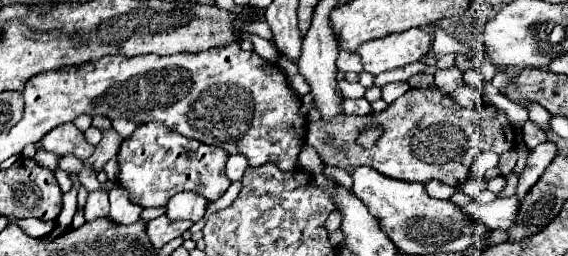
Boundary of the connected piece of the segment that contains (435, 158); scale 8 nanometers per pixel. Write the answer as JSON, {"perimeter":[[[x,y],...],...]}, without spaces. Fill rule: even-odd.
{"perimeter":[[[410,89],[390,103],[386,111],[378,113],[378,117],[338,115],[332,121],[311,121],[307,125],[306,141],[317,150],[324,163],[342,167],[348,173],[358,165],[366,165],[392,179],[418,183],[436,179],[454,187],[470,179],[474,159],[480,151],[494,151],[500,155],[514,147],[512,125],[502,109],[494,105],[464,109],[442,91],[426,89]],[[366,125],[382,127],[382,135],[372,149],[364,149],[356,143]]]}

